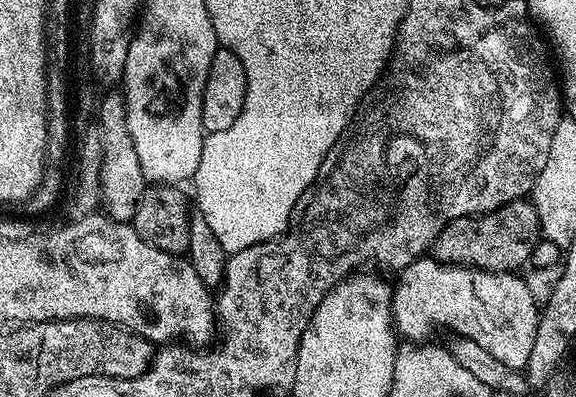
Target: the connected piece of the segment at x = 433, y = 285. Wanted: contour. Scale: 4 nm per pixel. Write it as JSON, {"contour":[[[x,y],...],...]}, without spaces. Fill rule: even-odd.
{"contour":[[[430,256],[408,264],[399,276],[393,285],[392,316],[403,339],[424,342],[436,328],[453,329],[455,335],[477,342],[506,366],[516,371],[527,367],[540,321],[540,306],[522,276],[446,265]]]}

